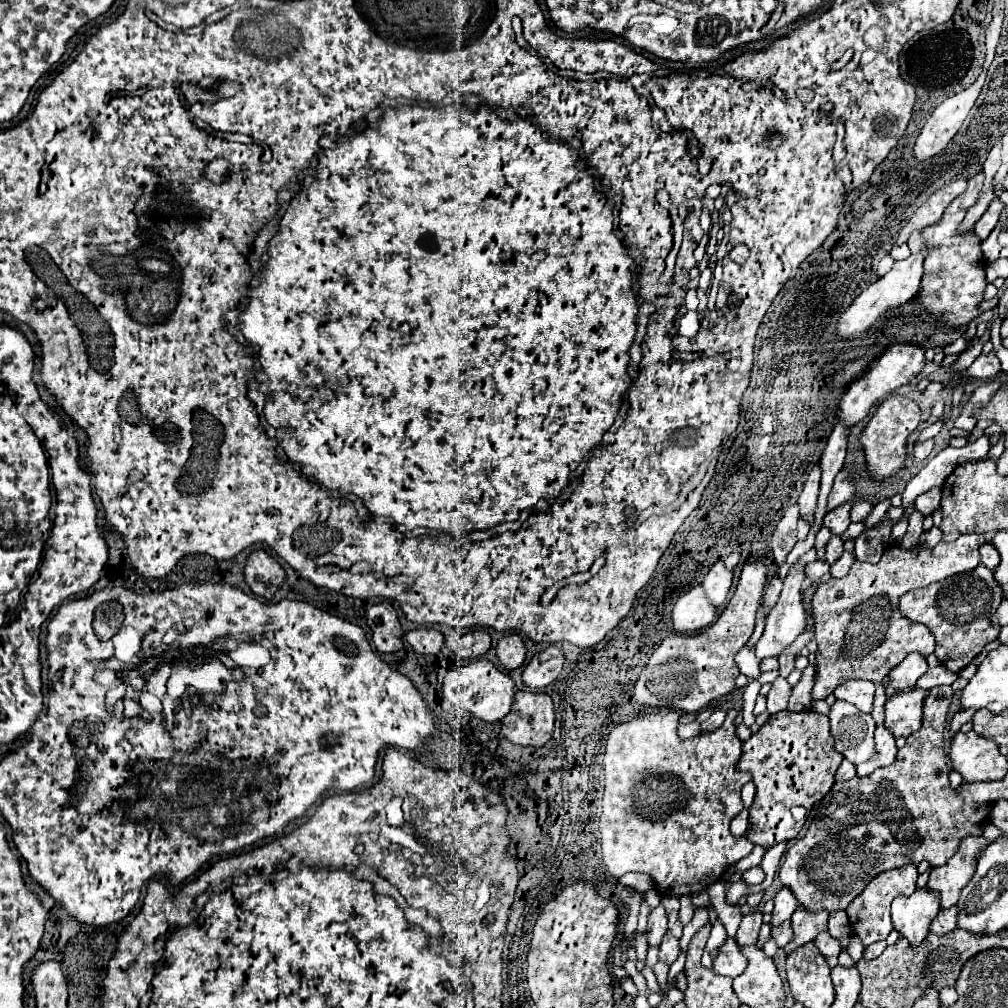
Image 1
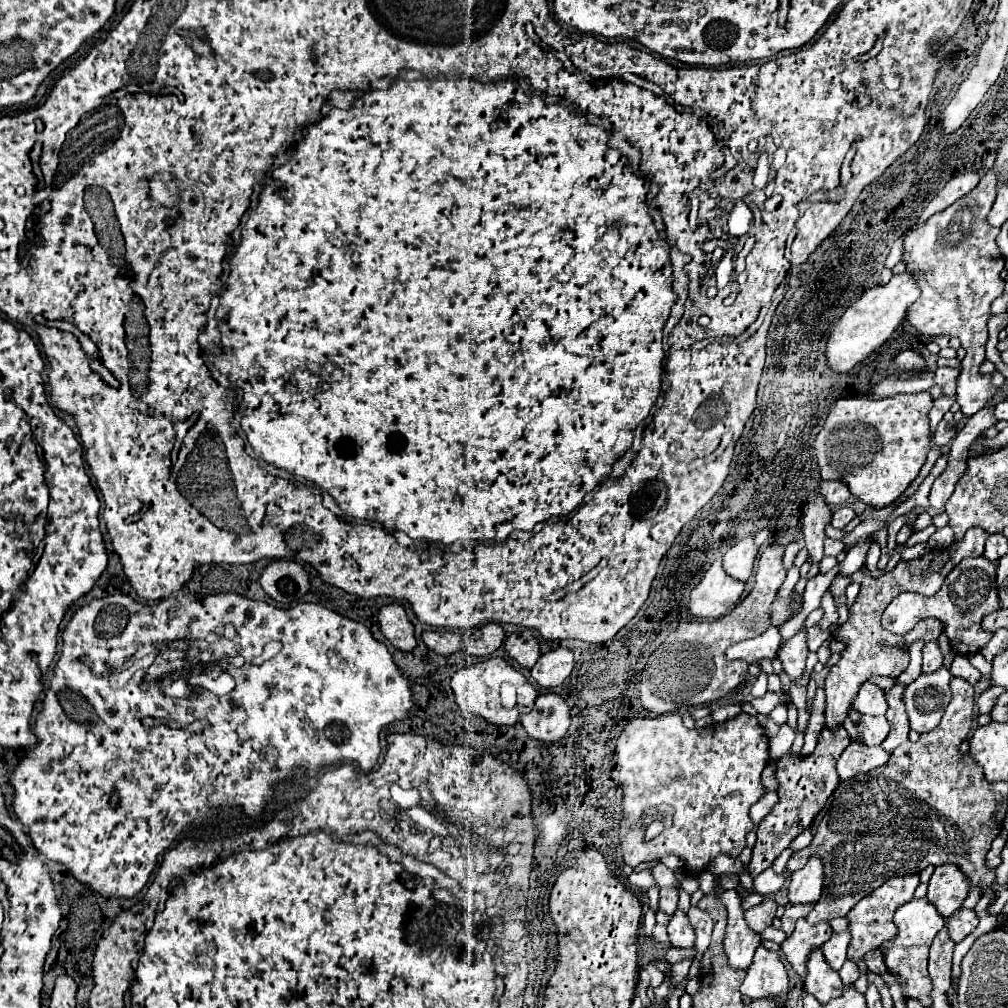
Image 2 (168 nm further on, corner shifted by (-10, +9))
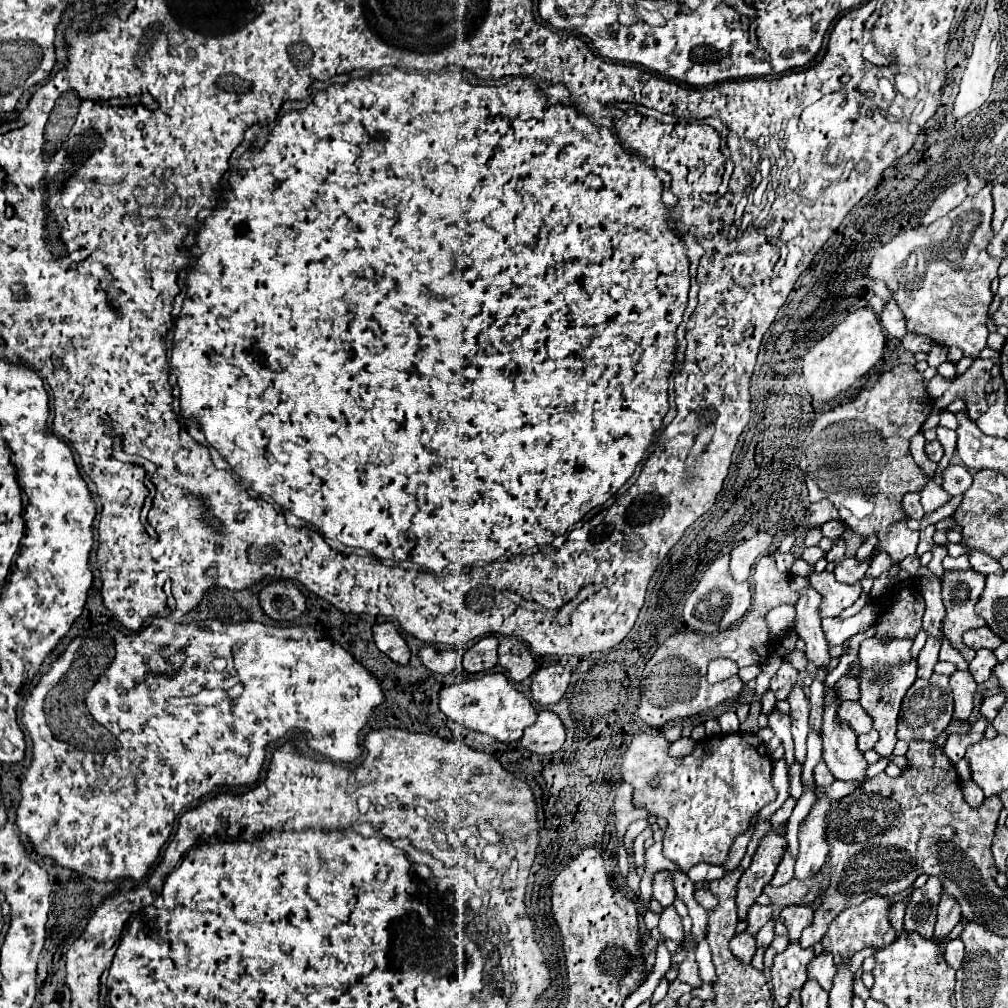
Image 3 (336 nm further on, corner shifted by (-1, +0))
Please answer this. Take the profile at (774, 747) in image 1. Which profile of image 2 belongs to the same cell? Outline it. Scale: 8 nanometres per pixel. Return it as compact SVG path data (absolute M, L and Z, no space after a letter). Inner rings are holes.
M824 728L812 756L798 758L798 756L786 754L784 758L780 758L776 762L776 778L780 782L780 786L778 786L780 802L772 808L772 812L760 822L760 826L756 830L758 840L756 840L756 846L752 852L752 860L748 864L748 872L752 878L758 876L758 872L768 870L772 866L772 862L780 856L780 852L784 848L788 848L790 842L812 824L812 820L822 810L828 796L834 792L834 788L840 782L838 772L836 772L836 760L840 758L840 754L844 752L844 748L848 744L850 744L850 738L844 728L838 728L836 732L830 732L828 728Z

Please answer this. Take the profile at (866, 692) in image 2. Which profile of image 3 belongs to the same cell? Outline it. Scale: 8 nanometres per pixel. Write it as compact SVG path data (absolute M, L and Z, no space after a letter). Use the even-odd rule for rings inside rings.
M843 701L837 713L839 713L839 721L853 727L853 731L857 735L869 733L873 729L873 719L857 701Z

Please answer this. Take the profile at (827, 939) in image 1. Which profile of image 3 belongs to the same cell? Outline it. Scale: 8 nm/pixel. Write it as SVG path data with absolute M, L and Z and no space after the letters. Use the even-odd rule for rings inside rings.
M823 951L821 955L813 957L807 971L809 971L809 977L811 977L811 979L817 979L819 985L821 985L825 991L829 991L831 985L833 985L833 977L835 977L835 973L837 973L837 967L835 967L835 963L833 963L833 955L831 955L829 951Z

